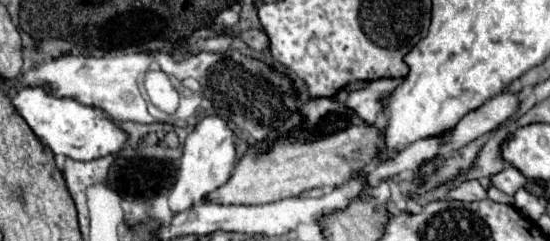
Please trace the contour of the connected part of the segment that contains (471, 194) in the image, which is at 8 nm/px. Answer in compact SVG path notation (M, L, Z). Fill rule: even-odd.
M463 181L459 187L449 191L451 199L461 199L461 201L481 201L485 199L485 189L481 187L479 181Z

